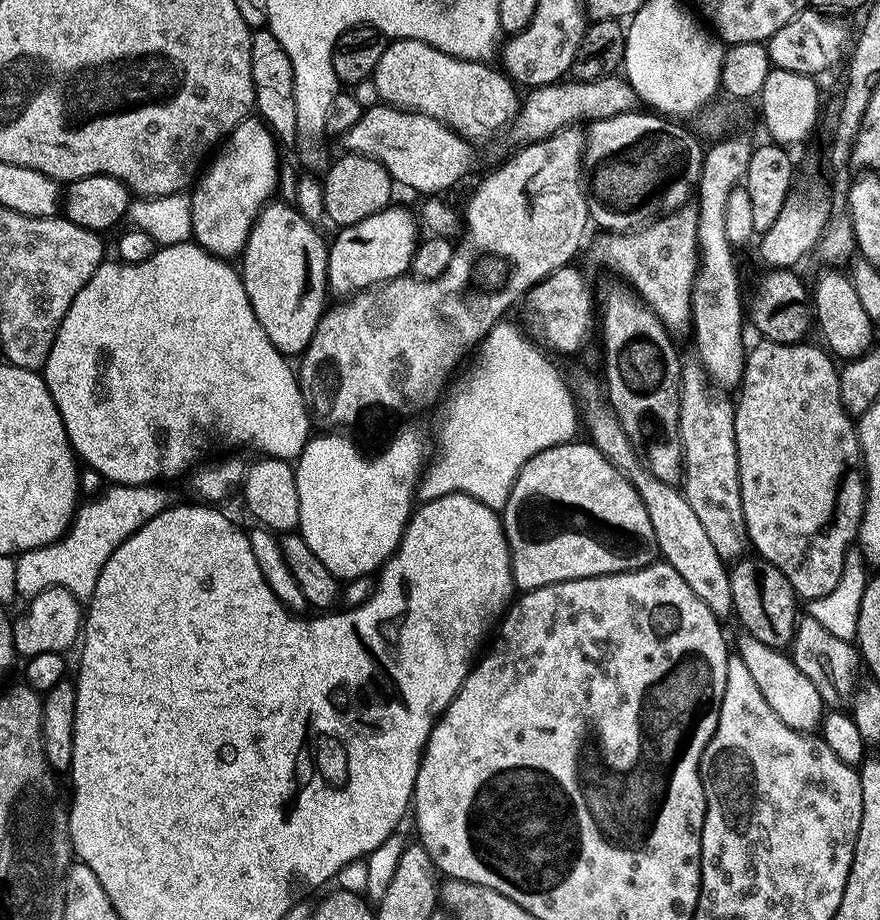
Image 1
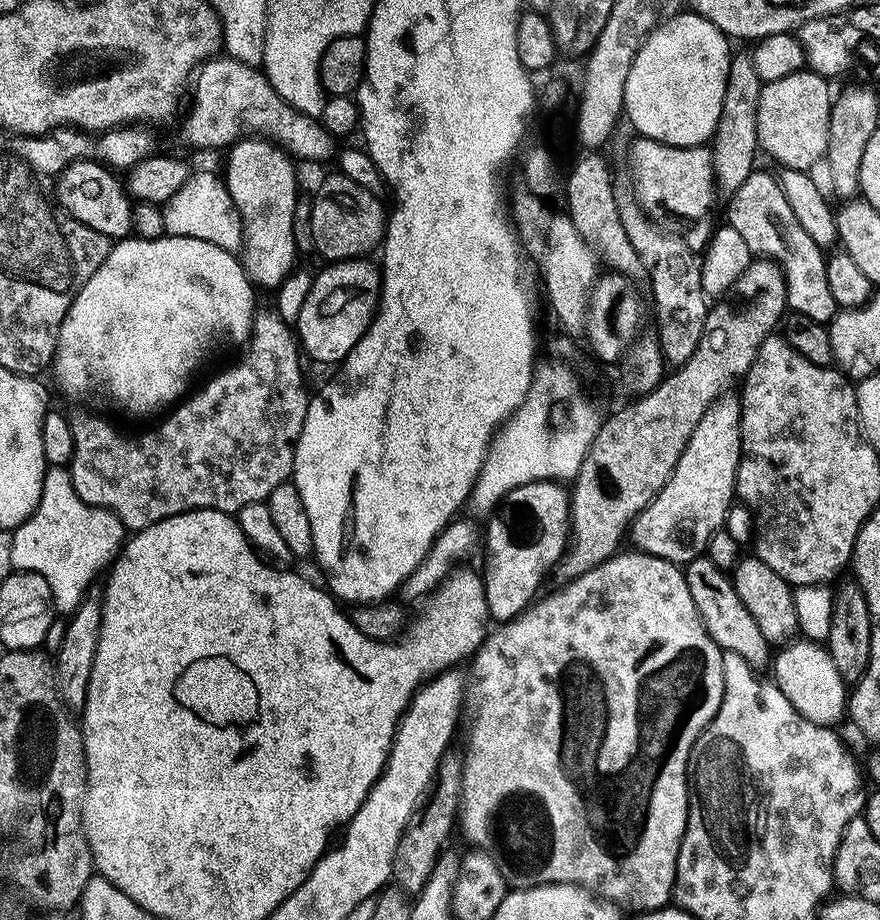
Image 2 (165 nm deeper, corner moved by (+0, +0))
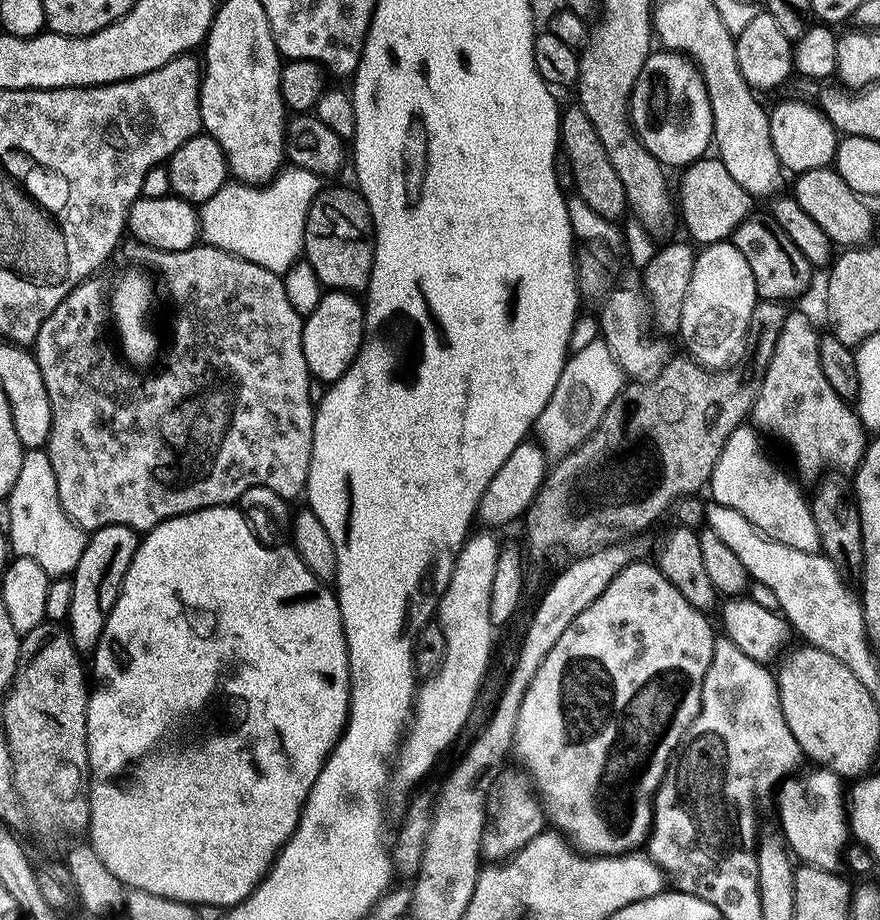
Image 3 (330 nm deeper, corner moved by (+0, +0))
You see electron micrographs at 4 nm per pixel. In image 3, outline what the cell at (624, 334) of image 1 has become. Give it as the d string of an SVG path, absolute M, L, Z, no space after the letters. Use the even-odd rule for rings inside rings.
M578 106L564 108L560 118L560 144L562 152L568 155L568 168L572 171L572 180L576 183L575 195L602 216L616 218L620 211L625 211L626 201L618 174L614 174L614 166L610 166L610 158L602 146L602 138L598 138L598 130L594 130L594 122L586 118L586 114Z

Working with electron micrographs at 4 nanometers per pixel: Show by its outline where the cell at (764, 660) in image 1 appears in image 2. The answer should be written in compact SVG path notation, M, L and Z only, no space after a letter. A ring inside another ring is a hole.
M708 555L697 557L684 568L684 577L690 586L690 598L694 598L694 606L710 634L710 638L724 652L733 652L742 658L754 669L767 669L770 664L770 641L758 630L758 622L746 610L742 598L738 598L736 585L727 571L719 569Z

